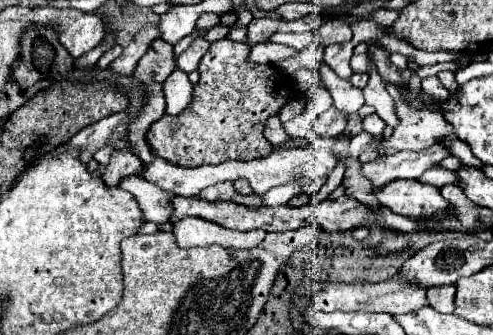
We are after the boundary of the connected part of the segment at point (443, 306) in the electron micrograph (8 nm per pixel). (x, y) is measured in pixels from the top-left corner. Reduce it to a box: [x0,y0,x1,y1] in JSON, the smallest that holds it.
[428,286,456,312]

